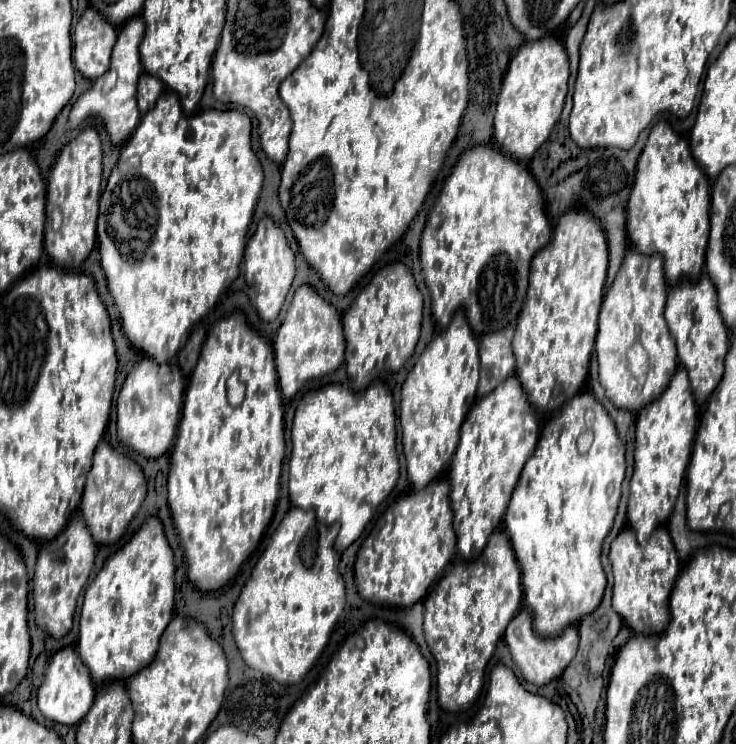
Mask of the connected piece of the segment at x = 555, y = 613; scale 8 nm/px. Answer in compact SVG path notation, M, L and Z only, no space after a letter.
M580 392L550 416L542 428L536 452L522 468L504 514L504 526L522 570L524 602L534 614L534 628L540 636L556 636L564 626L578 624L602 600L606 576L600 552L620 502L620 488L626 476L624 452L624 444L604 406L590 392Z

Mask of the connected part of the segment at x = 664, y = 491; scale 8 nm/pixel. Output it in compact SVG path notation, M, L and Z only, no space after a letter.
M678 366L666 390L658 396L658 400L646 404L638 412L638 420L636 420L634 474L630 480L628 524L636 532L640 544L646 542L648 534L656 526L660 526L660 522L666 524L674 508L688 466L692 438L696 434L696 422L698 422L698 406L688 386L688 374L682 366Z

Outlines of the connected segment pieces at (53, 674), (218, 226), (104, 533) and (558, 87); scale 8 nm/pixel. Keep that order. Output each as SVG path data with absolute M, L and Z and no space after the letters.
M64 646L62 650L58 650L52 656L52 660L44 672L42 686L38 688L40 712L48 720L72 726L72 724L78 724L80 718L84 718L84 714L88 714L88 706L92 706L92 698L94 698L94 684L92 684L88 668L80 660L74 646Z
M164 90L162 96L156 100L156 106L140 118L140 124L124 144L120 158L116 166L112 168L112 174L108 178L106 190L100 200L100 214L98 214L98 250L100 250L100 264L106 272L108 290L118 306L122 330L128 336L128 340L150 354L156 362L170 362L176 352L186 344L190 328L218 302L220 294L234 282L234 278L240 272L240 262L244 256L244 244L246 244L246 232L252 220L252 212L258 200L262 188L262 166L252 152L252 124L250 118L236 110L206 110L200 114L184 114L176 94L172 90Z
M102 440L94 452L92 470L88 472L80 504L80 512L86 520L88 530L92 532L92 538L98 544L116 542L124 534L134 514L138 512L144 496L146 496L144 472L128 456L118 454L106 440Z
M550 34L536 42L524 42L512 54L494 112L494 142L502 152L518 160L528 160L548 140L564 106L568 76L568 52Z

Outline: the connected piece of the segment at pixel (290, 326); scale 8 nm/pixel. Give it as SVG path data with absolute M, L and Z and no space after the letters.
M302 284L294 292L286 318L282 320L274 340L278 384L284 398L290 400L302 388L304 382L334 372L344 362L344 348L346 342L342 334L340 314L310 284Z

